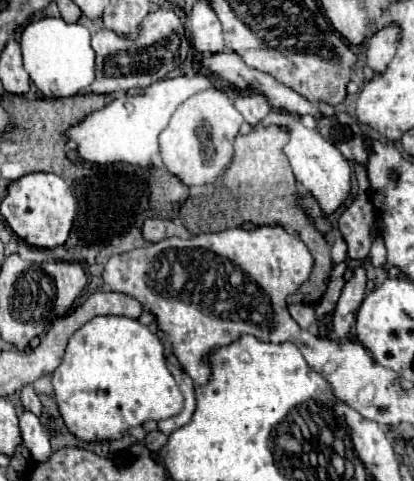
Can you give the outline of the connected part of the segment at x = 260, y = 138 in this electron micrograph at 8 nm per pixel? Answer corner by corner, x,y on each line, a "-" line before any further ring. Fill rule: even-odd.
255,126
247,136
235,138
235,156
233,162
227,166
227,170
221,174
221,178
199,190
199,194
189,196
187,202
181,206
181,222
191,234
209,234
209,232
221,232
229,228
237,228
243,222
253,222
255,226
281,226
291,234
297,234
299,240
305,242
309,252
313,254
313,270
305,284
299,286
297,292
293,292
287,298
287,304
317,304
321,296
325,294
325,276
331,272
331,246
327,240
307,222
307,216
299,206
295,206
295,176
291,172
291,166
283,154
283,146
287,144
287,132
279,130
277,126

